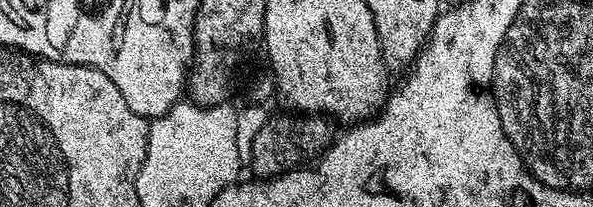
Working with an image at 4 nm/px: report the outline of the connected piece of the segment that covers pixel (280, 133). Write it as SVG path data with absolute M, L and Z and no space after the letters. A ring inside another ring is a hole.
M285 112L270 118L254 134L250 142L248 166L254 169L253 177L258 180L276 178L291 169L301 168L322 157L322 154L336 137L335 123L320 114Z

